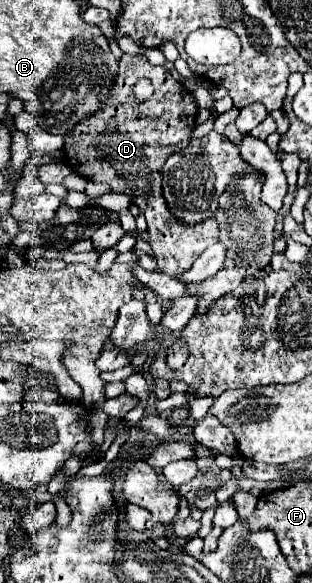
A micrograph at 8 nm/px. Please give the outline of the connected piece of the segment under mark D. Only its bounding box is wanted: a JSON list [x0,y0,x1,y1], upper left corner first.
[64,53,218,277]

